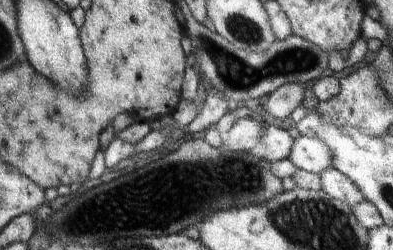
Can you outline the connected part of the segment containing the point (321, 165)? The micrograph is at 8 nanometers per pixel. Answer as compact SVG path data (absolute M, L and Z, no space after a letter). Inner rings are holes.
M303 135L295 138L287 160L295 164L298 169L315 175L333 168L333 162L331 162L333 156L331 156L331 150L325 146L325 142Z

